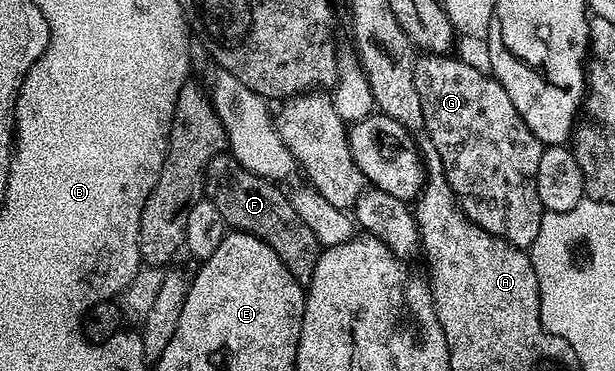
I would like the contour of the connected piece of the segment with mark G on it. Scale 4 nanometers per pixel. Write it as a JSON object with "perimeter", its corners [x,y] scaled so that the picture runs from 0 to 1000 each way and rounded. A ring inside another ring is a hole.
{"perimeter":[[[685,143],[673,156],[675,251],[681,251],[681,283],[688,288],[689,361],[698,364],[711,404],[709,426],[717,442],[717,464],[737,512],[750,571],[772,606],[779,606],[779,617],[792,617],[792,628],[831,660],[859,671],[870,650],[883,577],[870,499],[870,466],[876,456],[883,391],[870,358],[857,348],[837,283],[831,283],[824,240],[818,240],[818,229],[800,199],[787,189],[782,194],[769,178],[776,175],[730,143]]]}

